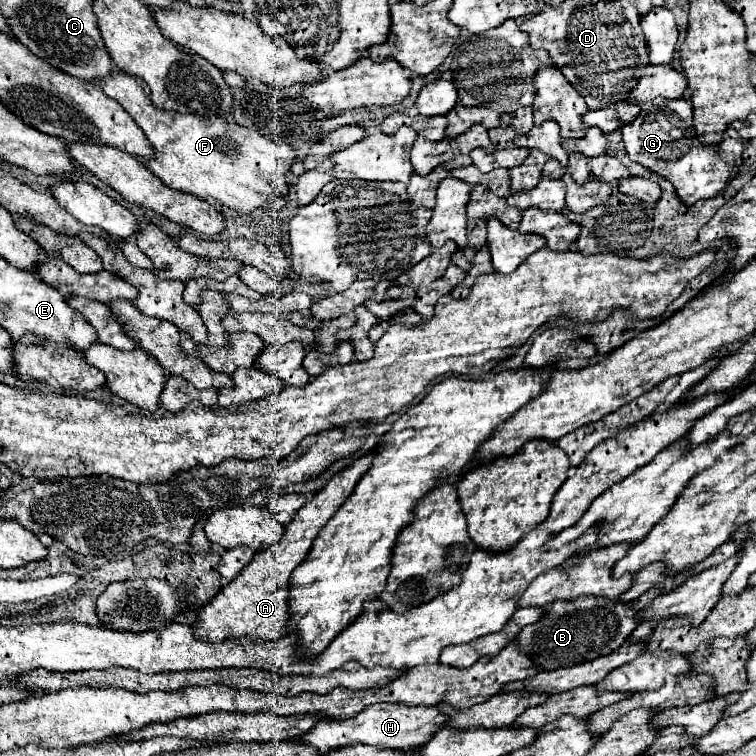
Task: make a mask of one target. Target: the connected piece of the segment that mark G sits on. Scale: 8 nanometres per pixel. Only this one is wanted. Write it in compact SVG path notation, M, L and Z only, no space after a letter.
M655 101L643 103L641 111L645 115L637 115L629 125L625 125L625 129L621 129L629 159L669 179L685 205L693 205L699 199L719 195L725 189L727 181L737 175L743 161L743 143L739 139L739 133L733 127L727 127L725 139L719 145L703 145L699 143L697 133L691 125L679 123L679 115L675 109L661 109L667 113L659 113L657 107L659 103Z

